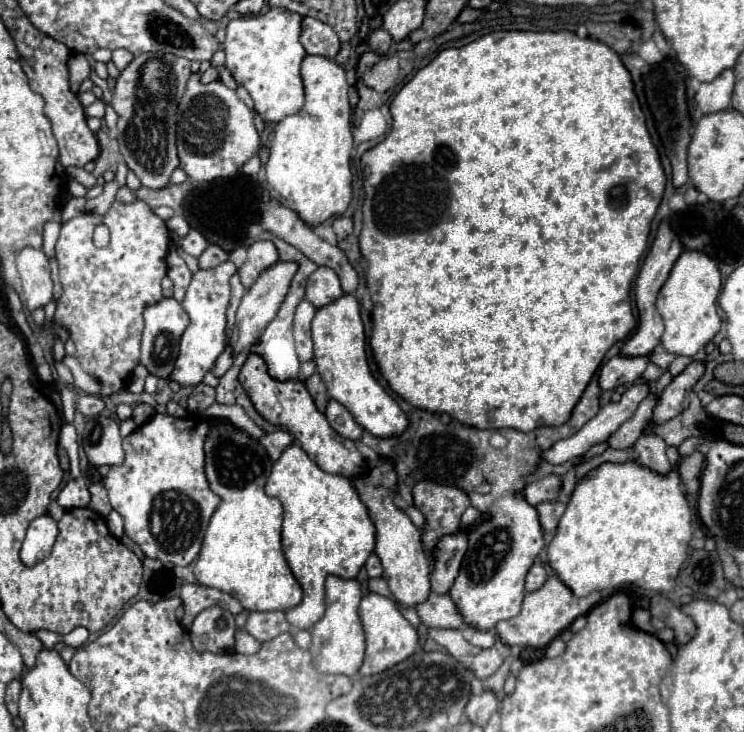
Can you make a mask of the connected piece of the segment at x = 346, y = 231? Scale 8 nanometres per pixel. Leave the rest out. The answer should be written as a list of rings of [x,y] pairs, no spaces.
[[[344,216],[336,218],[332,226],[334,226],[334,232],[336,232],[336,236],[338,236],[338,242],[344,240],[346,236],[350,236],[350,232],[352,232],[352,220],[350,220],[350,218],[344,218]]]

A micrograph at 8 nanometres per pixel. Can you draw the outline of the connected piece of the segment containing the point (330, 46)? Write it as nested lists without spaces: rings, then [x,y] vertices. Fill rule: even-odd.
[[[304,18],[302,22],[302,46],[306,48],[308,54],[316,54],[316,56],[324,56],[324,58],[330,58],[334,60],[336,54],[340,52],[340,40],[336,36],[336,32],[316,20],[316,18]]]

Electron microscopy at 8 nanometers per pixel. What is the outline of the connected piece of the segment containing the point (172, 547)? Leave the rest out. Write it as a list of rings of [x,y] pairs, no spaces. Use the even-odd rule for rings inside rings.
[[[154,414],[146,424],[124,438],[122,446],[126,460],[120,466],[112,466],[106,474],[104,486],[108,490],[112,508],[124,520],[124,534],[134,540],[148,558],[172,562],[176,566],[188,566],[200,552],[208,520],[218,506],[218,496],[210,492],[204,474],[204,440],[208,430],[208,422],[200,418],[174,418],[168,414]]]

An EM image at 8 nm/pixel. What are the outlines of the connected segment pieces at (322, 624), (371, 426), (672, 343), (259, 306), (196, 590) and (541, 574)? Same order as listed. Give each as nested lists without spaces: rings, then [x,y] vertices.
[[[328,576],[326,614],[320,622],[316,622],[310,628],[310,634],[312,634],[310,654],[314,656],[314,666],[318,668],[318,672],[344,674],[350,678],[358,676],[358,670],[364,660],[364,630],[358,616],[360,600],[362,600],[362,590],[358,580],[342,580],[338,576]]]
[[[344,294],[336,302],[320,308],[312,320],[312,340],[314,340],[314,362],[322,376],[330,396],[340,402],[360,424],[376,438],[400,436],[408,428],[408,418],[396,404],[396,400],[378,384],[368,368],[366,358],[366,336],[360,318],[360,304],[354,294]]]
[[[684,250],[676,260],[670,278],[658,294],[656,308],[664,318],[666,332],[662,336],[662,346],[676,356],[694,356],[704,348],[720,330],[720,316],[716,310],[716,298],[722,286],[718,262],[708,258],[704,252]]]
[[[276,262],[272,268],[268,268],[260,274],[260,278],[254,282],[252,288],[246,290],[246,294],[238,306],[238,312],[236,312],[236,324],[234,324],[232,336],[228,340],[228,346],[232,348],[232,356],[240,354],[244,348],[254,344],[258,340],[258,336],[264,332],[264,328],[278,314],[278,308],[286,298],[290,280],[292,280],[296,270],[298,270],[298,264],[294,264],[294,262]]]
[[[186,584],[184,586],[184,618],[182,618],[182,626],[188,630],[194,616],[198,612],[202,612],[202,608],[210,608],[210,606],[222,606],[226,610],[230,610],[232,614],[238,614],[242,612],[242,604],[238,604],[238,600],[222,590],[216,590],[216,588],[208,588],[208,586],[200,586],[200,584]]]
[[[536,562],[536,564],[530,568],[528,576],[526,576],[526,592],[538,590],[544,582],[546,582],[546,570],[544,570],[544,566],[542,566],[540,562]]]

